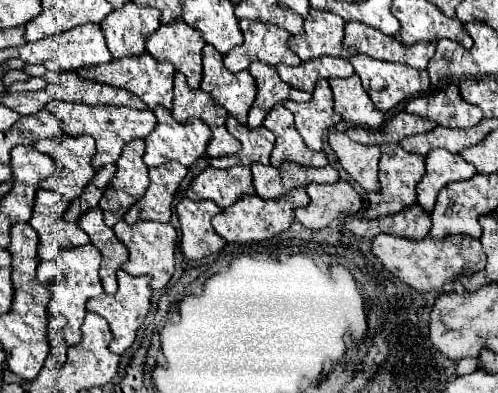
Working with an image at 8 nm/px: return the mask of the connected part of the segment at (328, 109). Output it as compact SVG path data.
M320 78L320 82L316 82L316 90L314 90L310 102L298 104L298 102L286 100L284 106L294 114L296 130L304 138L306 146L314 152L322 150L324 132L342 120L334 112L334 94L330 90L328 80L324 80L324 78Z

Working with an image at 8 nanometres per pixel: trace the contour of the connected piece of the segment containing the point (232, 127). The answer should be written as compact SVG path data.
M228 116L228 120L226 120L226 128L242 144L242 150L238 152L240 164L244 164L244 166L250 166L254 162L270 164L270 154L272 154L272 148L274 148L274 134L270 134L264 126L256 128L256 130L242 126L232 116Z

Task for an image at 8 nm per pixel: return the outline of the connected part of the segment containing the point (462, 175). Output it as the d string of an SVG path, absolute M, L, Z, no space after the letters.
M430 150L426 156L426 174L418 182L418 204L430 214L434 210L434 202L438 192L450 184L468 180L476 174L476 168L464 162L458 154L450 154L446 150Z

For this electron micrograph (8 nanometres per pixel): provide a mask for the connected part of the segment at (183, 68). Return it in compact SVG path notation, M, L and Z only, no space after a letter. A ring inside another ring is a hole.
M178 20L162 24L146 40L146 52L158 62L172 62L172 66L186 76L190 88L200 88L204 44L202 34L196 34L186 22Z

